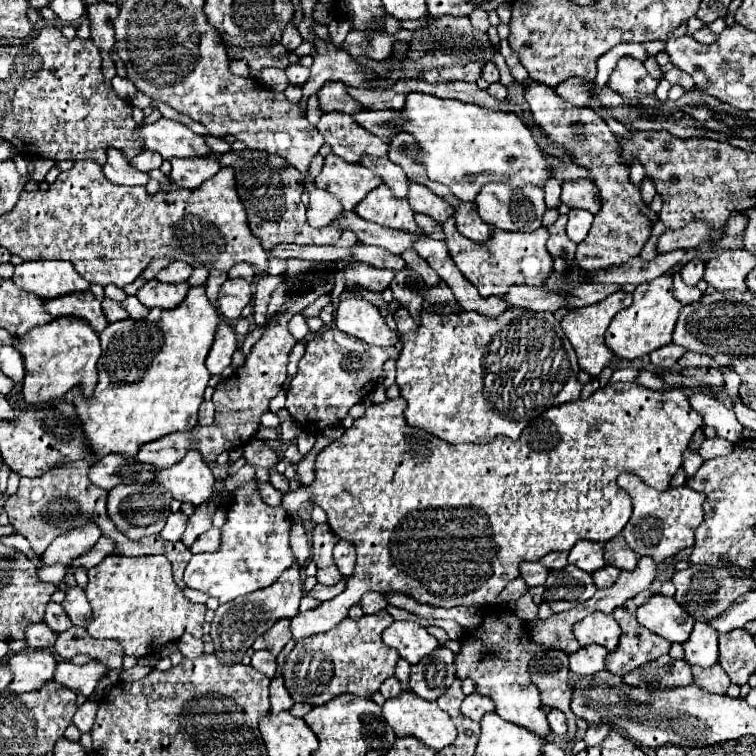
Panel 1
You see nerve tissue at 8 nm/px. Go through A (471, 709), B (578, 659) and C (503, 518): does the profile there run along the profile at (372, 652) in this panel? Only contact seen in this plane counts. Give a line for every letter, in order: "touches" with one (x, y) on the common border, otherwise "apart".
A: apart
B: apart
C: touches (321, 632)

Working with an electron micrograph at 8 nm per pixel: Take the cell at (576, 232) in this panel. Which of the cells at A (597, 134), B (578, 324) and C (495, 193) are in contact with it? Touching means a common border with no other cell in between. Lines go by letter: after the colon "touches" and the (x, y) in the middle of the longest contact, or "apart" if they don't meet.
A: touches (588, 231)
B: apart
C: apart

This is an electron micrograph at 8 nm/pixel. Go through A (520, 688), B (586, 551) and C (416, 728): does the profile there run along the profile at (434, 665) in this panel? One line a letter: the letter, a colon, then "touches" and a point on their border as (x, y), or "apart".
A: touches (454, 666)
B: apart
C: touches (421, 696)

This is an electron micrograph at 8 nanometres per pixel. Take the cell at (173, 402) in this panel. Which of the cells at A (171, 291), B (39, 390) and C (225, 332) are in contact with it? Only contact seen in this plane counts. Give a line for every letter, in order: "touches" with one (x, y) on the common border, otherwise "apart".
A: touches (175, 306)
B: touches (96, 370)
C: touches (210, 349)

